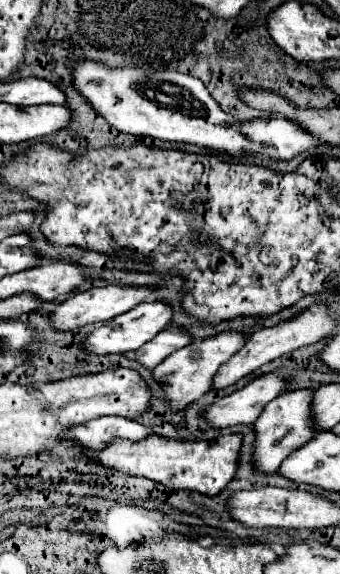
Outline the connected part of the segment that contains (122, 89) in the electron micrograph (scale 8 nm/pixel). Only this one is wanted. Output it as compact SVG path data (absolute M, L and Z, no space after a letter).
M87 57L73 61L69 69L77 93L81 93L81 97L85 97L85 101L121 133L173 143L193 143L229 155L259 153L283 161L323 143L281 117L239 123L235 117L221 111L205 85L191 75L169 69L151 71L141 67L109 67Z

